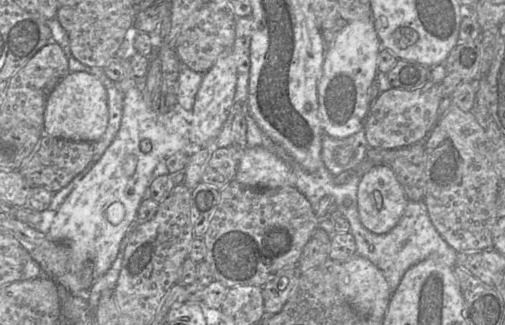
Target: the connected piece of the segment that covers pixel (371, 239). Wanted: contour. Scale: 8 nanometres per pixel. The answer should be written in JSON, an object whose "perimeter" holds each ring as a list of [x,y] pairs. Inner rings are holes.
{"perimeter":[[[353,176],[343,187],[331,189],[325,196],[333,198],[338,210],[350,223],[350,233],[356,243],[357,254],[367,258],[376,265],[385,276],[391,295],[398,288],[406,271],[415,264],[426,259],[439,261],[453,268],[456,265],[457,251],[453,249],[439,234],[429,217],[424,201],[408,201],[402,218],[388,233],[375,234],[369,231],[360,221],[357,205],[357,191],[362,176]]]}

